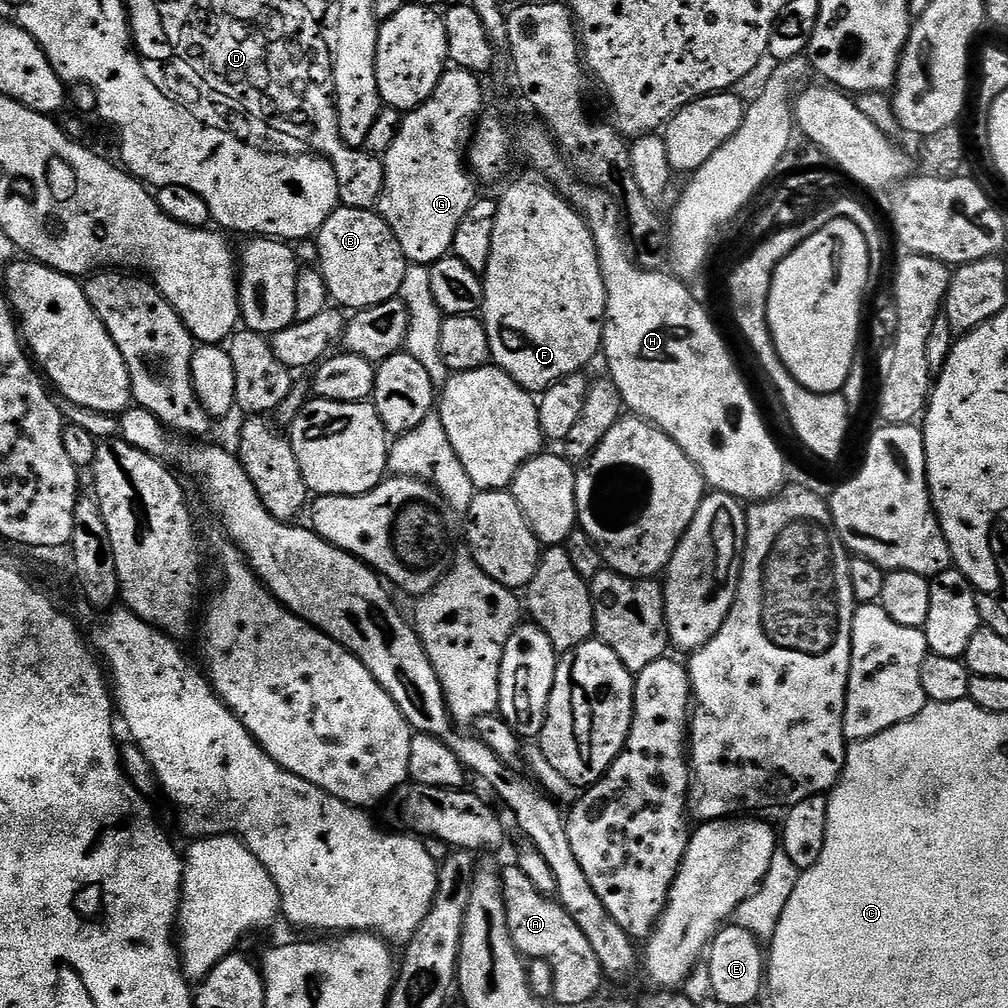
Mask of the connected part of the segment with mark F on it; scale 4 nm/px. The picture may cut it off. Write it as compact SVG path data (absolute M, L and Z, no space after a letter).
M536 170L524 172L516 176L504 188L504 193L498 196L496 205L498 214L494 218L494 242L490 242L490 262L482 273L484 281L484 306L482 319L486 326L486 334L490 338L490 350L495 367L500 368L514 378L523 388L533 394L543 393L545 388L556 384L564 376L575 376L585 371L584 367L592 359L599 357L604 343L604 311L606 310L606 286L602 278L602 270L596 253L596 243L592 237L592 231L584 217L564 199L559 191L556 192L543 180L541 173Z

